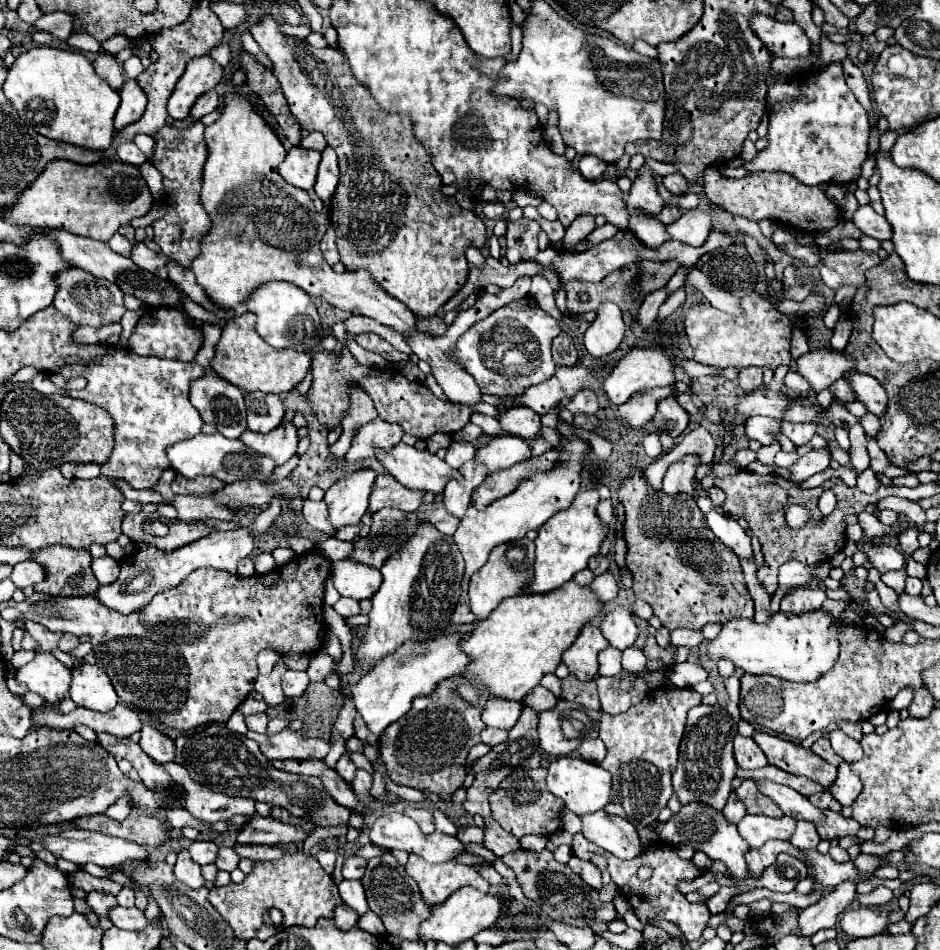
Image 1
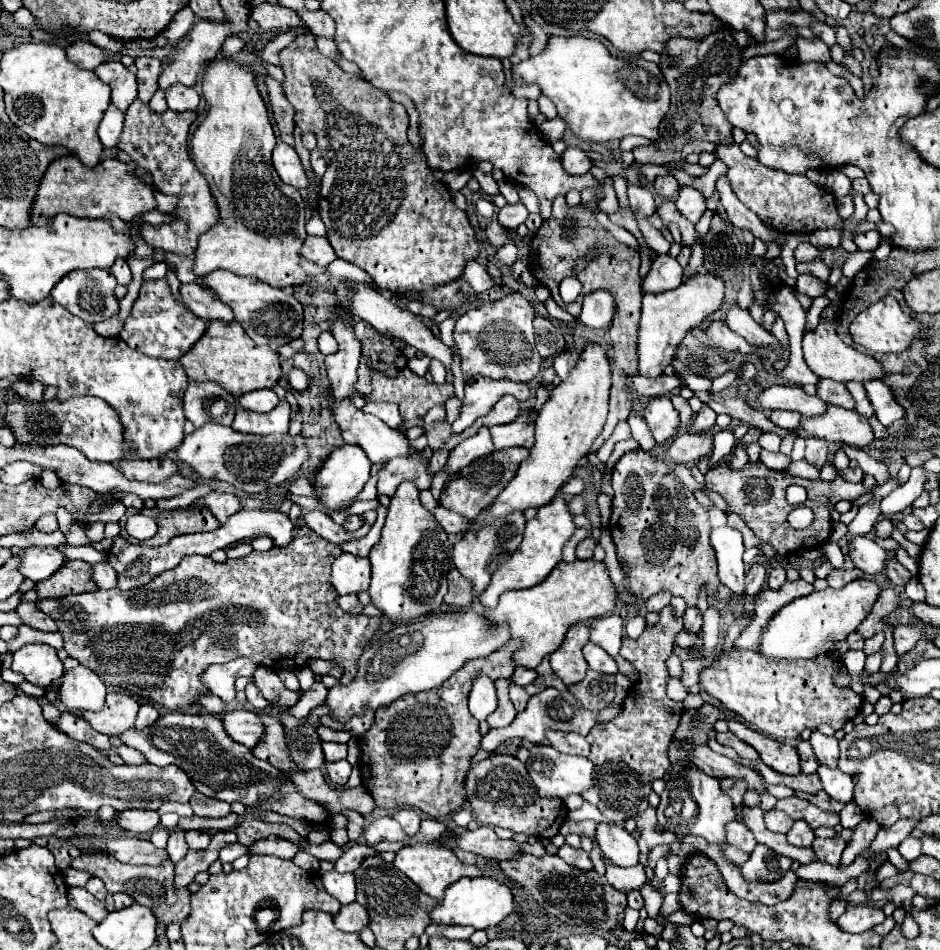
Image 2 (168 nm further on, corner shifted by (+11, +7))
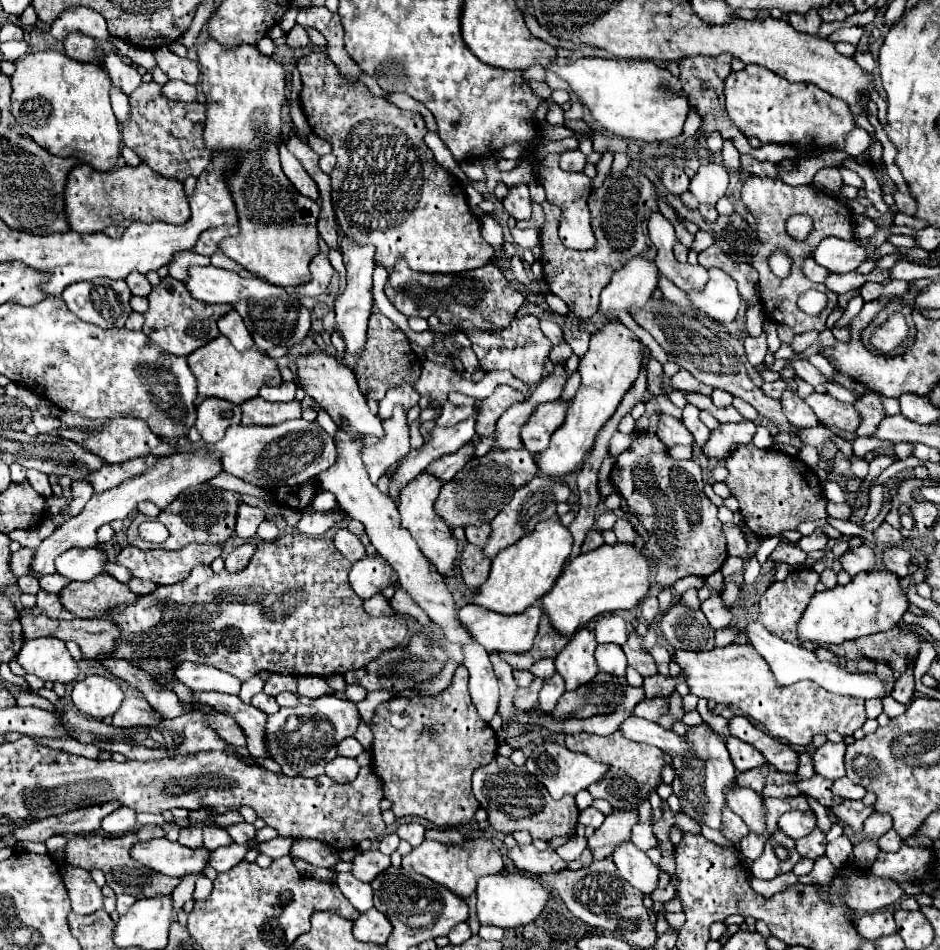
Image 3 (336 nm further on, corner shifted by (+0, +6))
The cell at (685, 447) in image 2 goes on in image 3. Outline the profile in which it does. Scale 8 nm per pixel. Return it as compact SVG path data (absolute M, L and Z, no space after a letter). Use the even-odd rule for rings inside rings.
M741 421L741 423L721 423L717 429L711 431L711 437L703 449L707 457L725 459L731 453L733 443L751 443L753 435L757 431L757 425L753 421Z

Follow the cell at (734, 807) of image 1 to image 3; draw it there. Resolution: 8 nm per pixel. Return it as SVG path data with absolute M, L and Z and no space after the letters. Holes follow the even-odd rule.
M763 765L763 769L749 769L749 771L743 771L737 775L737 783L743 787L751 787L753 791L761 793L767 773L769 773L769 765Z

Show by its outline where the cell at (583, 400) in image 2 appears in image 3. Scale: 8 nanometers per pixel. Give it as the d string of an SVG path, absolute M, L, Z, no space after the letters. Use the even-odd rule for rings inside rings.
M611 321L601 331L591 335L589 351L585 353L585 357L581 357L579 363L579 371L583 377L581 387L569 407L565 423L551 435L551 445L541 453L539 475L559 479L575 471L583 463L585 455L595 443L599 429L615 413L621 397L625 395L625 389L629 389L629 385L633 385L633 381L637 379L637 373L643 367L643 353L645 347L641 345L641 341L619 321Z

